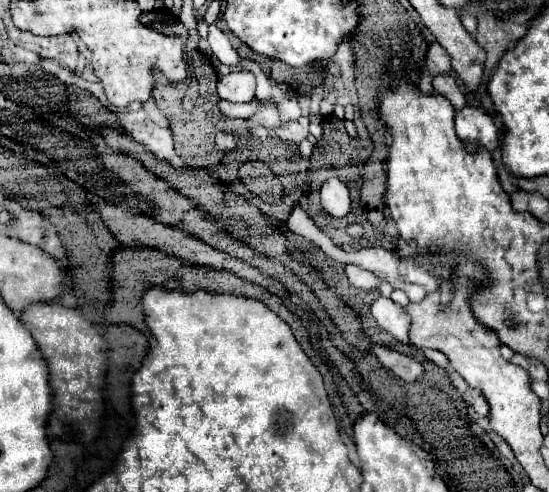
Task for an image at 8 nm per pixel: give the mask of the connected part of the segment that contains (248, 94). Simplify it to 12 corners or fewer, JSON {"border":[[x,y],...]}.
{"border":[[252,72],[218,77],[218,96],[230,102],[254,98]]}

